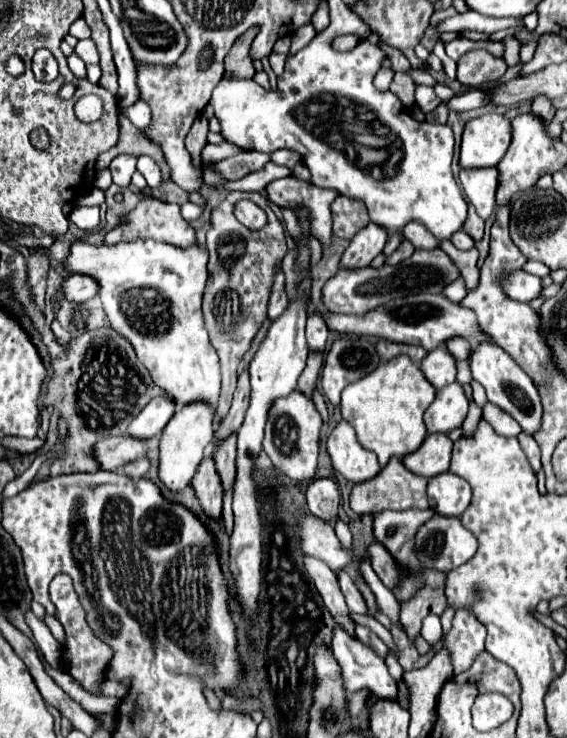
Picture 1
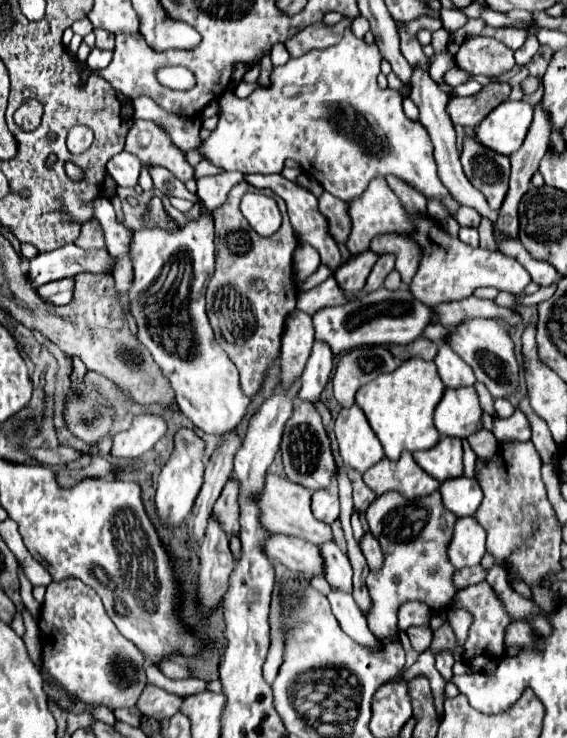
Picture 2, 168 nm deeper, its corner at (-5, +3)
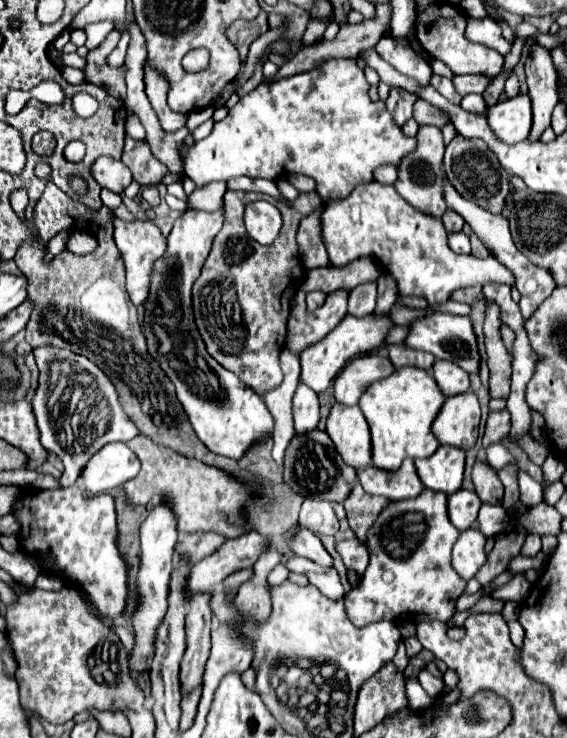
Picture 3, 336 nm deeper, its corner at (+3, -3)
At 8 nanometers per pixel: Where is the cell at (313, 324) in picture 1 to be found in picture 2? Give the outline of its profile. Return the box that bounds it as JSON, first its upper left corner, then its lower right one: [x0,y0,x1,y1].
[298,342,332,402]

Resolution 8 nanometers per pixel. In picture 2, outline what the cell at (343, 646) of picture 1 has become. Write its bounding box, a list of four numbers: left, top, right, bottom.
[330,588,380,650]

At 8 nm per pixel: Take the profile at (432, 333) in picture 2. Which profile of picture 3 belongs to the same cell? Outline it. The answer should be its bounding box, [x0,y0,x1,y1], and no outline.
[386,326,408,344]

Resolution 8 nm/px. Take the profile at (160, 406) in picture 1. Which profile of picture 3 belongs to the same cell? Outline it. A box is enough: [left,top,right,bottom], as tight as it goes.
[80,442,140,496]

